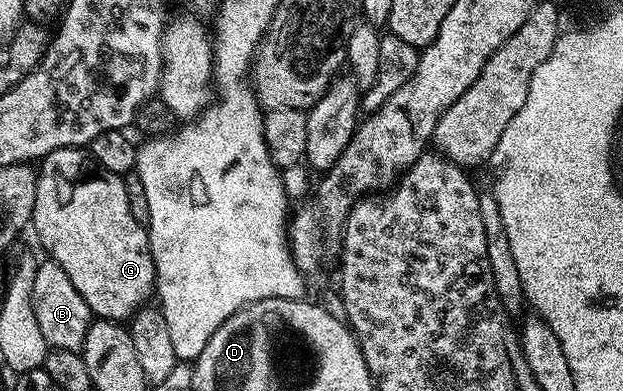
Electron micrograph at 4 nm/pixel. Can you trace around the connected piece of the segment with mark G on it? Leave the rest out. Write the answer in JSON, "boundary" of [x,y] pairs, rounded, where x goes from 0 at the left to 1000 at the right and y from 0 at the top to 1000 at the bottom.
{"boundary":[[[93,379],[69,402],[59,430],[59,506],[50,573],[69,621],[74,652],[90,665],[111,701],[124,752],[136,762],[143,793],[161,818],[209,821],[244,765],[249,742],[249,683],[236,586],[207,537],[207,496],[196,450],[169,435],[133,379]]]}

